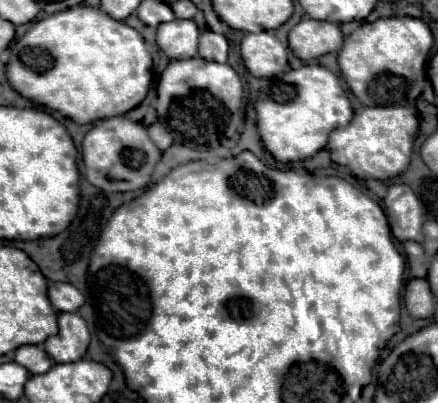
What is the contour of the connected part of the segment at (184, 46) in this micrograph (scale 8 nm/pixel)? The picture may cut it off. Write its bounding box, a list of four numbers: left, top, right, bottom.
[156,19,198,59]

